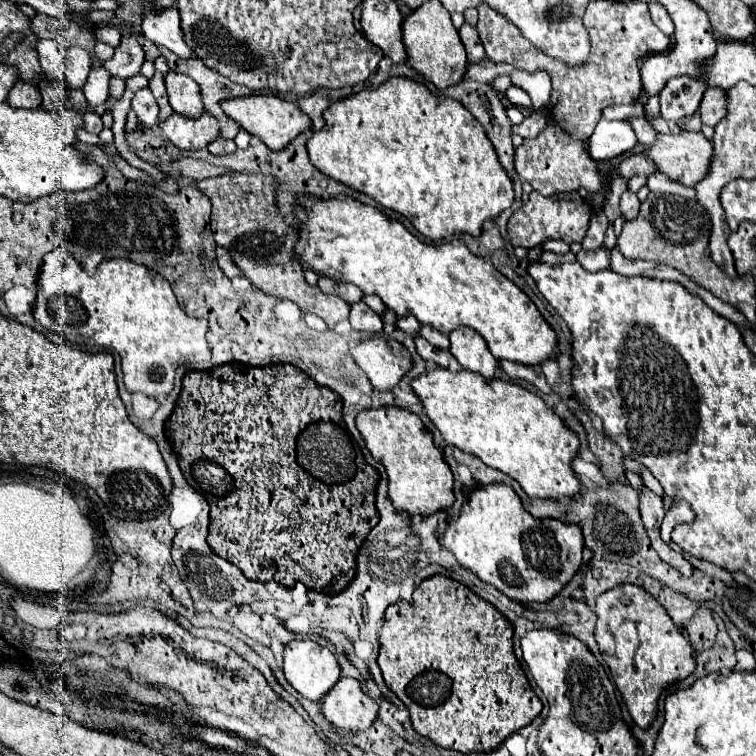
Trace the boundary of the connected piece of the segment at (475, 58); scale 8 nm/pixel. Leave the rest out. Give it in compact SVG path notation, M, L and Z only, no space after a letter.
M464 24L460 28L460 38L462 38L462 44L466 48L466 54L468 54L468 62L470 64L478 64L482 58L484 58L484 48L482 48L482 42L478 38L478 32L476 28L472 28L470 24Z

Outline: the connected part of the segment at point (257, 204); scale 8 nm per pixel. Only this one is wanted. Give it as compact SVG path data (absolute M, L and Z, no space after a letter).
M230 174L198 180L196 186L206 192L212 200L212 232L218 246L226 248L242 270L242 274L252 282L254 288L262 290L268 296L290 300L306 314L320 316L330 330L338 322L348 320L350 304L340 296L328 296L320 288L312 288L304 280L300 264L292 260L292 248L296 242L296 230L288 228L284 218L274 208L274 180L266 176L248 176L248 174Z

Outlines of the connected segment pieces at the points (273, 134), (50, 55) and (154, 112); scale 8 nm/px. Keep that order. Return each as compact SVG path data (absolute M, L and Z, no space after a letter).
M252 94L252 96L244 96L244 98L230 98L230 100L222 100L220 106L224 112L228 112L228 116L240 128L244 128L248 134L260 138L272 150L282 150L300 132L310 130L308 116L292 102L286 102L274 94Z
M40 39L36 43L40 65L49 80L62 80L65 72L65 51L51 39Z
M142 88L134 94L132 98L132 110L136 112L138 120L146 126L146 128L152 128L156 122L158 122L158 114L160 114L160 108L152 96L152 92L148 88Z

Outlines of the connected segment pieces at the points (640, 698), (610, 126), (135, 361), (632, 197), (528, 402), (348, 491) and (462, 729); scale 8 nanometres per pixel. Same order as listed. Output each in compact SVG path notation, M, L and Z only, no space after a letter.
M636 584L616 586L596 600L596 642L610 668L632 720L648 728L656 718L660 692L696 670L694 650L672 622L668 612Z
M600 120L594 134L590 136L588 152L594 160L610 160L631 150L637 137L624 120Z
M60 248L46 254L40 276L38 276L38 298L36 298L36 306L34 306L34 318L42 328L58 332L68 342L76 342L80 336L94 338L96 342L106 342L106 350L114 350L112 355L119 395L129 416L133 414L130 392L132 394L140 392L150 398L166 396L174 388L172 380L174 380L174 372L180 364L196 362L198 358L210 360L210 346L206 342L208 322L204 318L190 318L178 306L170 284L158 272L154 272L146 266L134 264L126 258L104 260L98 264L96 274L90 276L82 270L82 266L76 262L76 258L72 254L60 250Z
M624 192L622 198L620 198L620 212L626 220L634 220L638 216L638 210L640 210L640 200L636 198L636 194L632 192Z
M436 368L432 372L420 374L410 382L410 388L420 398L428 418L434 422L434 426L440 430L446 444L478 456L486 466L496 468L510 478L514 478L522 490L532 498L564 498L574 496L580 492L580 482L574 476L570 462L576 456L576 450L580 446L574 432L570 432L562 420L542 402L542 398L534 396L526 388L500 378L484 378L480 374L468 372L460 368L458 372L450 372L448 368Z
M232 362L232 364L212 368L212 370L202 370L202 372L194 370L194 372L188 372L184 376L178 404L176 404L172 416L166 422L166 438L168 438L168 442L172 444L172 448L178 456L178 464L182 468L184 478L188 480L190 486L200 490L210 504L208 544L218 556L222 556L224 560L238 566L244 572L244 576L250 578L250 580L258 580L258 582L274 580L274 582L278 582L280 586L286 586L286 588L292 588L296 582L302 582L310 590L316 590L316 592L322 592L322 594L338 594L344 588L348 588L350 582L356 578L356 572L358 572L356 554L358 554L364 538L368 536L368 532L378 524L378 512L376 512L376 506L374 506L376 496L374 494L376 494L376 486L380 482L380 476L374 474L370 478L370 476L364 476L364 472L356 470L356 476L350 482L324 484L324 482L312 478L308 472L304 472L296 462L296 438L312 422L344 422L342 420L342 398L336 392L332 392L330 388L318 386L300 368L290 366L290 364L252 368L252 366L246 366L246 364Z
M430 576L426 578L412 594L410 602L398 602L392 604L386 614L384 614L384 626L380 632L380 656L378 656L378 666L382 670L382 676L386 680L386 686L406 704L410 718L412 718L412 726L414 730L424 736L430 738L436 746L442 748L450 748L462 754L470 754L470 752L492 752L496 750L508 736L512 736L514 732L518 732L520 728L528 726L540 712L542 712L542 702L540 698L534 694L534 690L530 688L516 656L514 656L514 648L512 648L512 624L486 600L482 600L480 596L476 596L468 586L446 578L446 576Z

